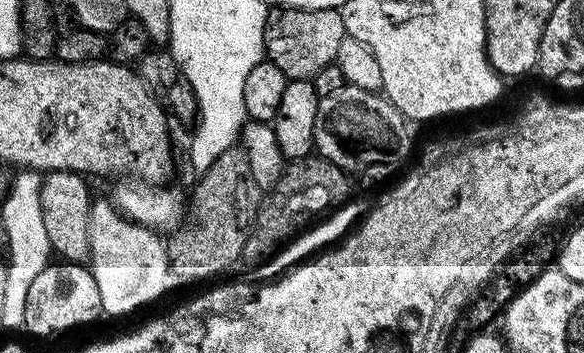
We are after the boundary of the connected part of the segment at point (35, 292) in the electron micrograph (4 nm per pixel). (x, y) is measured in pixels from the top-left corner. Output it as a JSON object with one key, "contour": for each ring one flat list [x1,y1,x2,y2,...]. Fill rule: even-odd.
{"contour":[[52,261,32,279,25,296,23,328,36,337,50,337,62,331,94,322,103,316,100,287,89,266,70,261]]}

